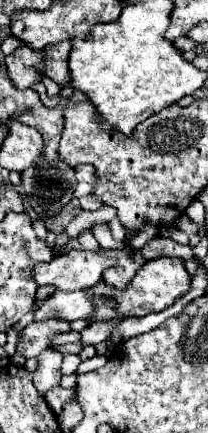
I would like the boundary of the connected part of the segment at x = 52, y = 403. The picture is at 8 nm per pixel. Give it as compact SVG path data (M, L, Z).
M53 387L45 393L45 401L49 403L49 407L55 411L55 413L61 413L63 405L73 397L73 389L63 389L63 387Z

